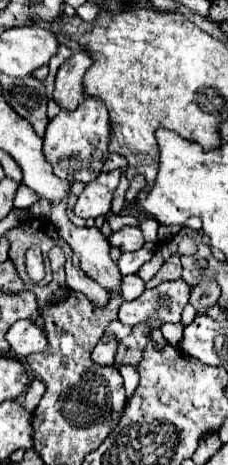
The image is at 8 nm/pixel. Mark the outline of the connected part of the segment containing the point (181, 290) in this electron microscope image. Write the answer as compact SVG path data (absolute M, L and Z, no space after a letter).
M184 279L160 283L154 289L146 289L138 299L124 301L118 319L124 325L138 325L144 321L164 321L180 323L182 309L190 301L190 287Z

